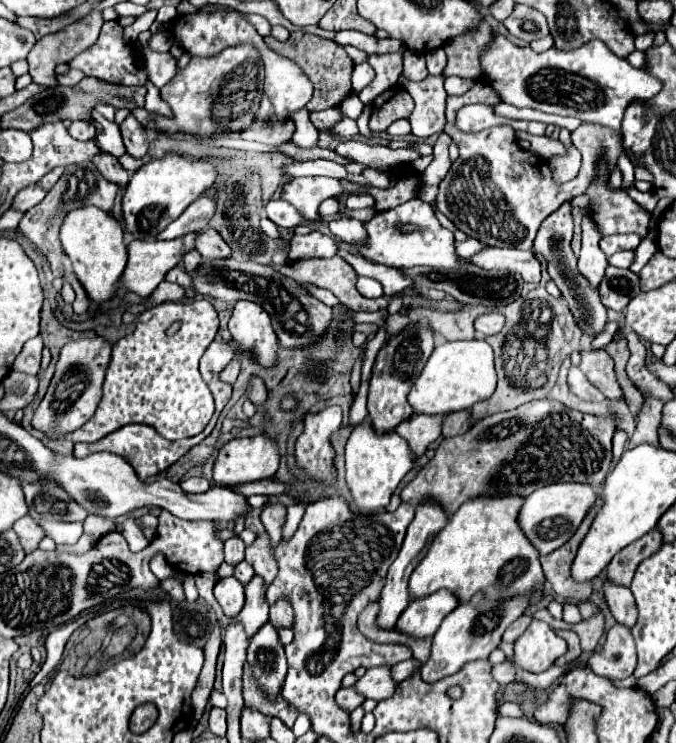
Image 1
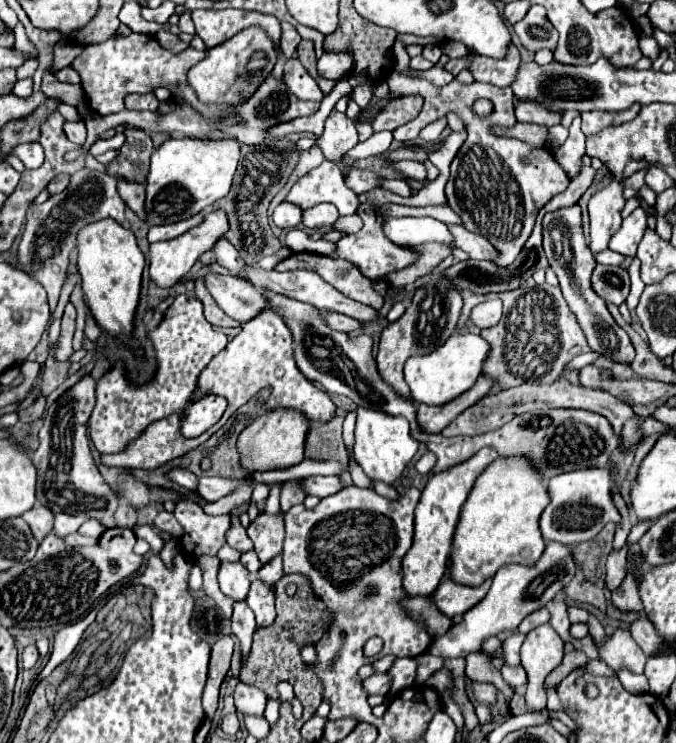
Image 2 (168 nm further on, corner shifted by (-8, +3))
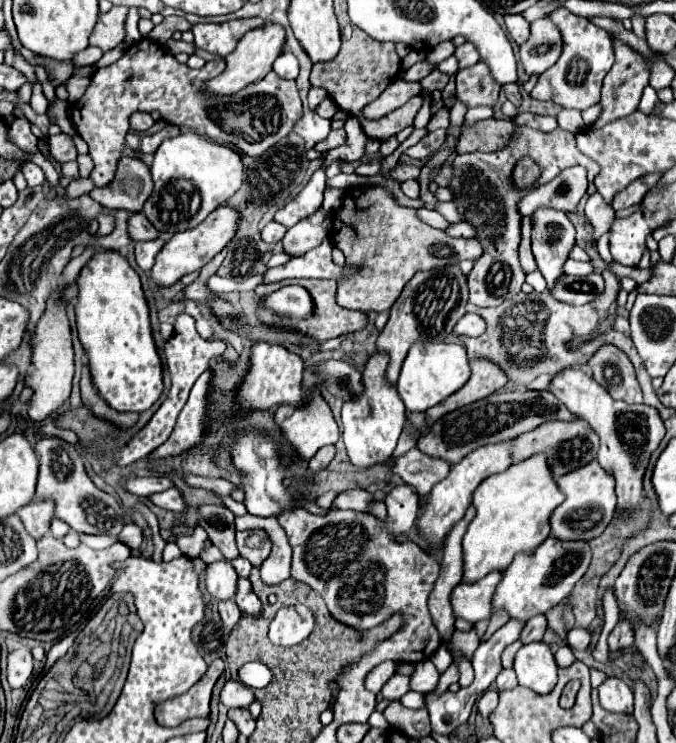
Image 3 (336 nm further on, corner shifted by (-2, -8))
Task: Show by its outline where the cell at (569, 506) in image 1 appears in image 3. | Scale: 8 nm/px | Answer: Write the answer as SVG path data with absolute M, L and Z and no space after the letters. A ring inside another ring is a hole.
M594 459L586 463L584 467L578 467L558 479L560 491L566 495L566 501L558 505L550 517L552 535L562 541L574 541L574 539L594 539L598 537L606 525L612 521L614 507L616 507L616 495L614 495L614 477L600 467L600 463Z

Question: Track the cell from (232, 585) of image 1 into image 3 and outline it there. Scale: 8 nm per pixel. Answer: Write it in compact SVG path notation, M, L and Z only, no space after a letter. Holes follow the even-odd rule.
M216 561L216 563L210 563L204 571L206 575L206 589L208 593L218 599L218 601L226 601L226 599L232 599L234 597L234 589L236 589L236 581L238 581L238 575L232 567L230 561Z

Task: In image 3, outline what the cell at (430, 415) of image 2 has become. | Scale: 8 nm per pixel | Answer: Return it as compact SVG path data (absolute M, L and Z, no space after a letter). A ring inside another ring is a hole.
M478 357L478 359L470 359L470 367L472 367L472 375L470 379L464 383L464 387L460 387L454 395L446 397L442 403L434 405L430 411L426 411L426 423L432 425L438 421L438 417L464 407L466 403L484 399L492 393L496 393L498 389L502 389L508 383L506 373L490 359Z

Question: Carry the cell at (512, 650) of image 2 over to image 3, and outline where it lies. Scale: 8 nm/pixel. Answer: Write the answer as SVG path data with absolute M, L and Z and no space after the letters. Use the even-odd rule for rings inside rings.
M514 641L512 645L508 645L508 647L502 651L502 667L506 667L506 669L512 667L514 655L516 655L516 651L518 651L520 647L522 647L522 641Z

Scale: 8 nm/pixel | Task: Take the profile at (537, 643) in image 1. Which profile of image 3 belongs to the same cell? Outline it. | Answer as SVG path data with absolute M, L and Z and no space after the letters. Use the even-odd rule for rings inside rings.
M546 643L524 645L514 659L514 671L522 687L538 695L548 695L558 681L558 665Z

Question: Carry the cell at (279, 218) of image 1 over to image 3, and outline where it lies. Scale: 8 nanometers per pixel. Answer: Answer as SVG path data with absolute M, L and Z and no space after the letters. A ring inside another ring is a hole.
M272 221L272 223L268 223L262 231L260 231L260 237L262 237L262 241L264 243L278 243L278 241L282 241L282 235L286 233L286 227L282 227L282 225L278 225L276 221Z

